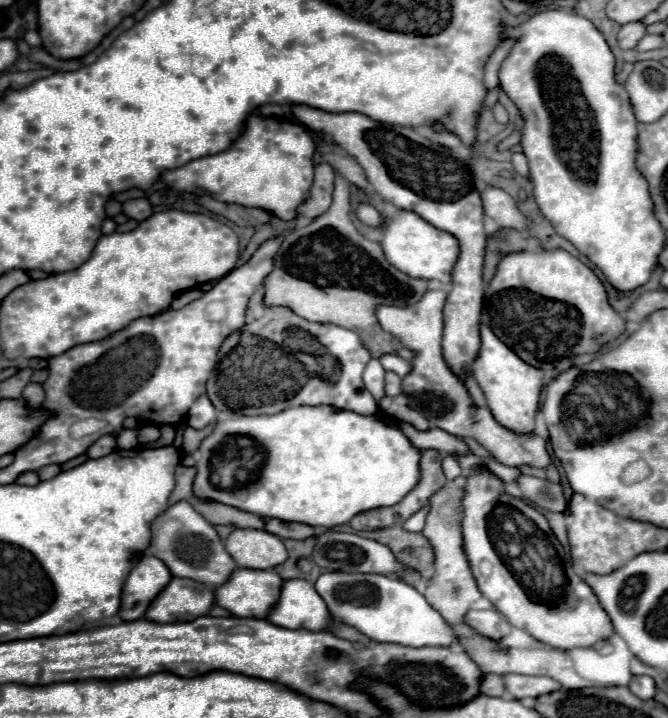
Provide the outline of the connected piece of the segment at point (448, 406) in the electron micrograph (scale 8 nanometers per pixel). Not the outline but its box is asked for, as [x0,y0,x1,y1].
[376,290,550,468]

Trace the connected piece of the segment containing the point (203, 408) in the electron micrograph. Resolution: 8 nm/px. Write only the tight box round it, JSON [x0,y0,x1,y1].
[186,396,216,428]

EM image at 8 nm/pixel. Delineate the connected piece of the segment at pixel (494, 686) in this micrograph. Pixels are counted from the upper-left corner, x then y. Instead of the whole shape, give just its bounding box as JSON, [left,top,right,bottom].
[480,674,500,696]

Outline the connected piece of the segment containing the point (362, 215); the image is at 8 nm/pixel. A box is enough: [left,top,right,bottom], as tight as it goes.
[356,202,382,226]

